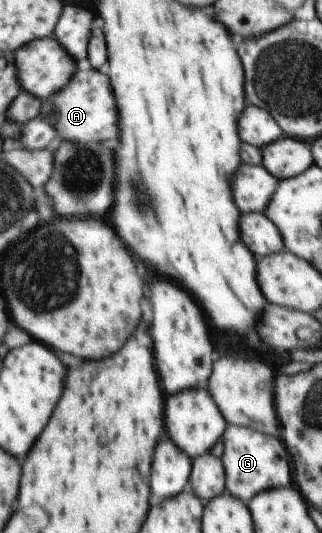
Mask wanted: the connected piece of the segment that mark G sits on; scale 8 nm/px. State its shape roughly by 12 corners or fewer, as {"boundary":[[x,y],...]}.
{"boundary":[[227,425],[226,490],[243,504],[293,485],[281,438]]}

